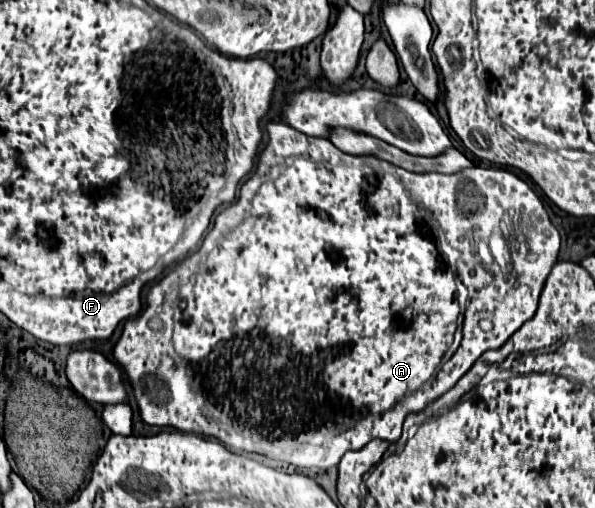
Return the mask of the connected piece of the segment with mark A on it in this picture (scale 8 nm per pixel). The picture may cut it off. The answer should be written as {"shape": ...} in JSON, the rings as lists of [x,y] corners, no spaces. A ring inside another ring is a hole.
{"shape":[[[269,124],[267,132],[269,132],[269,142],[259,156],[255,171],[241,186],[237,202],[216,216],[212,230],[204,238],[201,248],[194,253],[195,266],[199,268],[199,274],[195,274],[187,284],[183,284],[183,288],[178,293],[173,290],[171,296],[167,296],[165,300],[159,286],[161,280],[154,283],[147,294],[145,311],[127,320],[127,324],[123,326],[121,338],[115,345],[115,358],[131,380],[133,394],[139,404],[143,422],[163,428],[172,426],[174,431],[215,438],[223,442],[229,451],[238,452],[238,454],[255,452],[273,460],[289,462],[293,466],[327,470],[337,466],[345,452],[361,450],[367,442],[375,438],[395,442],[401,436],[401,426],[405,416],[421,410],[425,404],[441,396],[441,390],[433,390],[433,386],[429,386],[429,394],[417,394],[417,390],[427,388],[423,384],[429,380],[431,372],[433,374],[437,372],[445,352],[453,344],[453,334],[457,330],[459,316],[455,279],[458,278],[467,286],[469,300],[465,308],[461,346],[451,356],[451,360],[441,366],[441,370],[449,370],[449,374],[453,374],[453,382],[461,378],[461,368],[467,372],[483,352],[501,348],[503,342],[513,332],[517,332],[525,324],[525,320],[529,320],[535,314],[539,292],[543,290],[545,278],[549,276],[551,268],[557,262],[561,238],[557,228],[551,224],[547,216],[542,197],[511,170],[477,166],[477,168],[461,170],[457,174],[437,174],[437,172],[415,174],[399,166],[393,166],[389,162],[381,162],[377,158],[343,154],[329,140],[305,136],[303,132],[293,130],[287,124]],[[161,302],[165,302],[165,306],[171,310],[171,314],[167,314],[165,318],[159,316],[163,306]]]}

